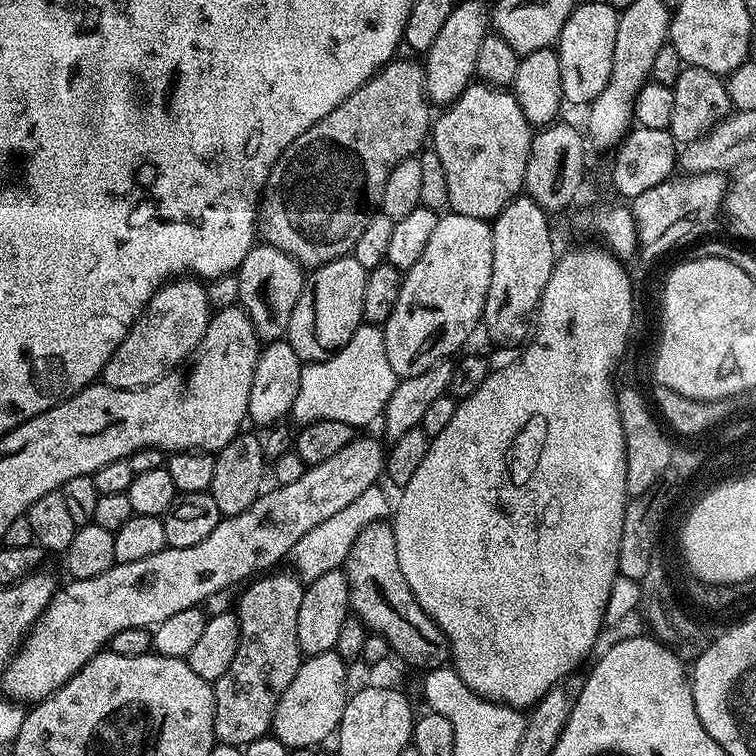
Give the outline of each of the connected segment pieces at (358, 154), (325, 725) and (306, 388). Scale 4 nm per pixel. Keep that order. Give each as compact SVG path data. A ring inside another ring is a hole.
M396 58L385 64L372 79L367 80L358 90L354 90L354 94L350 94L350 98L346 98L341 104L334 106L334 110L330 110L330 114L326 114L326 118L314 122L314 126L310 126L310 130L298 134L298 138L294 138L294 142L290 142L286 146L286 150L282 150L282 154L270 170L268 181L264 183L264 190L258 205L259 239L265 244L282 250L287 256L297 260L305 269L317 268L319 264L325 264L331 260L336 260L339 256L346 256L351 253L354 242L358 242L362 230L366 230L366 222L370 222L372 215L379 209L382 190L386 190L388 172L394 170L394 166L398 166L398 162L402 162L407 156L416 156L425 147L426 141L429 139L430 116L428 120L428 108L430 109L430 104L426 99L424 90L423 67L417 61L415 64L412 60L400 59Z
M334 650L307 657L301 663L298 674L294 674L294 682L286 686L282 698L276 704L271 727L275 739L282 741L289 750L315 749L316 744L322 743L331 732L333 735L340 727L346 699L344 683L348 680L348 668L346 661Z
M361 323L358 330L354 330L354 338L346 342L334 353L329 360L308 362L301 367L298 398L294 398L294 406L290 413L291 419L297 420L297 425L312 424L316 420L332 419L334 422L344 422L355 426L368 424L379 417L388 404L390 394L394 392L398 378L394 370L390 370L390 362L386 358L386 342L383 327Z

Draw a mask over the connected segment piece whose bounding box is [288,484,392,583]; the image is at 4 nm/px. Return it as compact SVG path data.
M375 484L367 487L358 497L354 498L343 510L338 510L333 516L314 526L307 531L295 543L289 552L289 561L292 560L296 569L295 573L301 581L308 583L314 578L321 577L322 574L335 571L343 565L345 557L348 556L349 548L353 544L354 538L370 521L385 519L392 510L392 506L380 488L381 485Z

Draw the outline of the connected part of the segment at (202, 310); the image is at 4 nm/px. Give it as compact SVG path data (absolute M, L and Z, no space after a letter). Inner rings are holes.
M176 278L154 293L152 301L147 304L143 312L136 317L136 323L126 334L126 338L114 350L110 362L106 362L102 373L103 383L115 388L144 388L165 376L185 363L191 357L192 351L202 342L202 334L206 334L206 326L210 319L208 306L208 289L199 279Z

